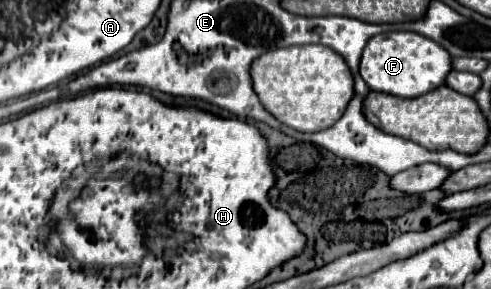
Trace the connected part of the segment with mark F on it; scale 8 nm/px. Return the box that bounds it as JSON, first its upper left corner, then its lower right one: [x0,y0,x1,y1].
[359,31,451,97]

